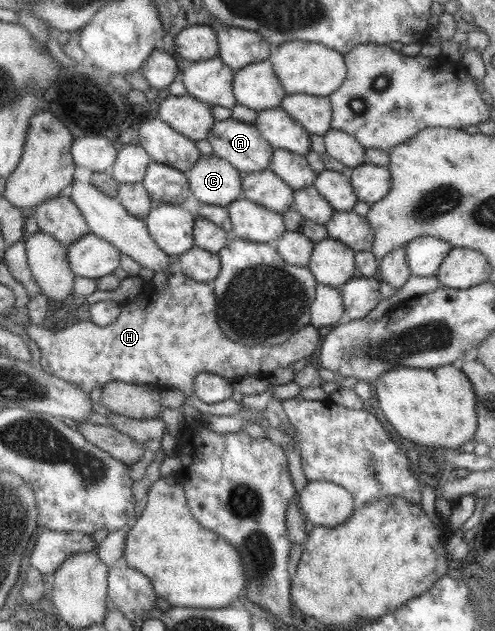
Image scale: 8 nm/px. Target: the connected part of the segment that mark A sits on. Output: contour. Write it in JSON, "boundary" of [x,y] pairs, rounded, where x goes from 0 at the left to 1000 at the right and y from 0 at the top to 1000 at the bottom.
{"boundary":[[[471,187],[432,192],[416,220],[430,246],[457,254],[487,276],[539,268],[554,238],[509,195]]]}

